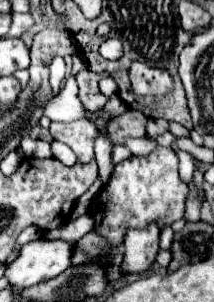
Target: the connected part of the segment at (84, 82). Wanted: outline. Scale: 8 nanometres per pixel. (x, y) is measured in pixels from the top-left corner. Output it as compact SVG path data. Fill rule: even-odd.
M89 69L77 74L76 81L79 88L79 96L81 96L83 106L85 106L87 110L101 108L101 106L107 102L107 96L105 96L98 87L98 81L106 77L110 77L107 71L97 74L91 72Z

